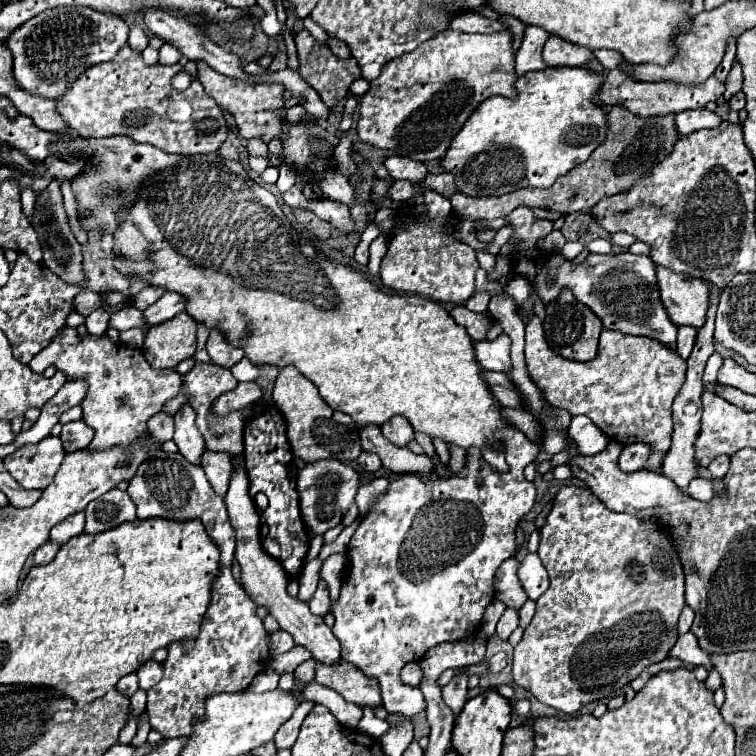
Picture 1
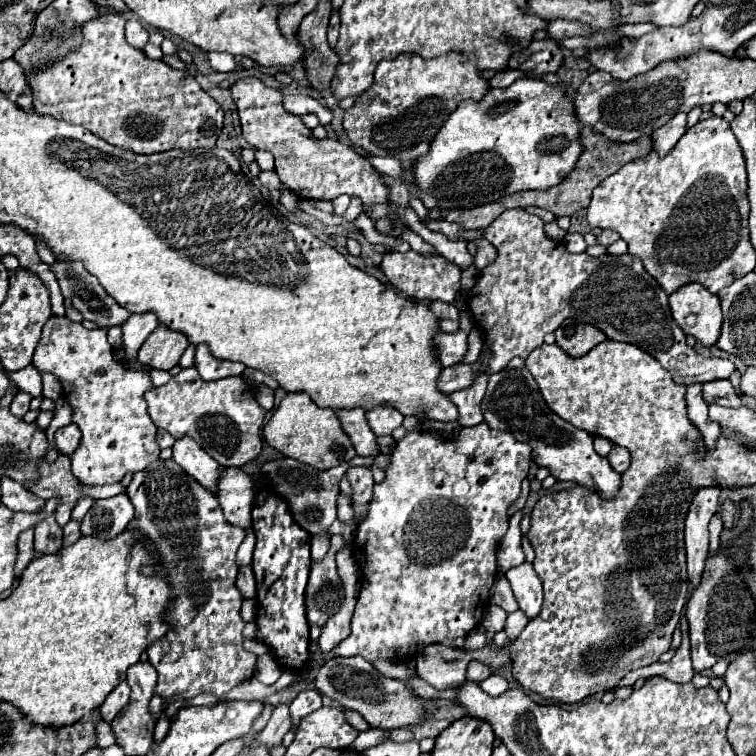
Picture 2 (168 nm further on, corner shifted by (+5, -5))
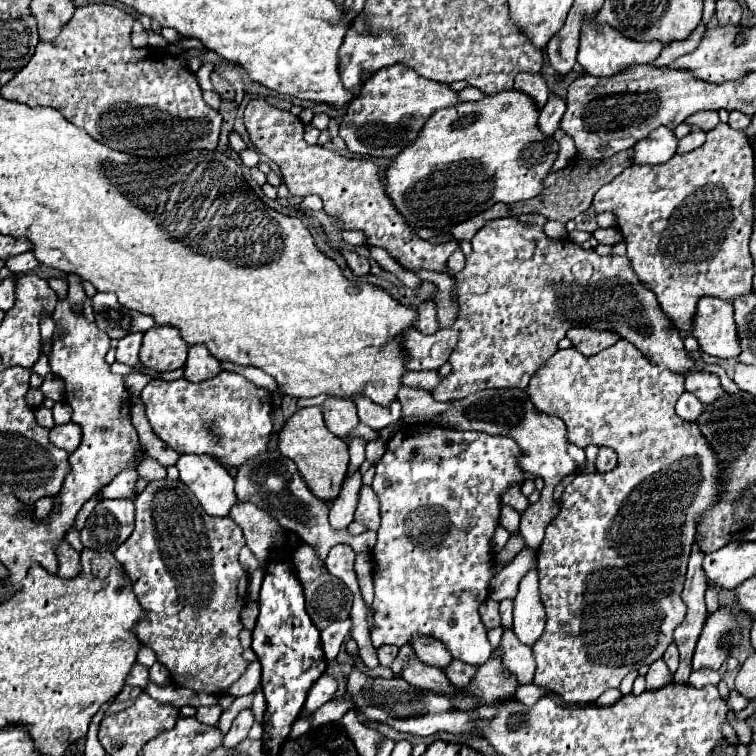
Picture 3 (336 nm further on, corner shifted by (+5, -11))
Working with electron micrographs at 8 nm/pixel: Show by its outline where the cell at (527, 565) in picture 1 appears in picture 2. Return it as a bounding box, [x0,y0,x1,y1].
[505,563,543,617]

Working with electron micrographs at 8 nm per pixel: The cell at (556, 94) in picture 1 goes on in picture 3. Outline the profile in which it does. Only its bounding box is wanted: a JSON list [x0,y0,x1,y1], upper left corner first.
[385,91,559,229]

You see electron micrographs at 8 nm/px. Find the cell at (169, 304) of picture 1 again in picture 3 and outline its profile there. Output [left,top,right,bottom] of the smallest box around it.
[117,333,157,375]

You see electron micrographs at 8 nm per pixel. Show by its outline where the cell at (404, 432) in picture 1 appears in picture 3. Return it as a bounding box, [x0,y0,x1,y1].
[355,395,401,431]

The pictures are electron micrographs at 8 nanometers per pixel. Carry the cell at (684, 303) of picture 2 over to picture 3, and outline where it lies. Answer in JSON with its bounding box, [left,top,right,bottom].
[691,297,741,359]

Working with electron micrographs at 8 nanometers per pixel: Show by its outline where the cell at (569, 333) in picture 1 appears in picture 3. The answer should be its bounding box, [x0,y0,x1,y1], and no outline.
[567,327,621,357]

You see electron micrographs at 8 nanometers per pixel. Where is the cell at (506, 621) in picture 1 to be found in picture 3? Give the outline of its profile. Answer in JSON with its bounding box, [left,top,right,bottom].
[479,599,501,629]

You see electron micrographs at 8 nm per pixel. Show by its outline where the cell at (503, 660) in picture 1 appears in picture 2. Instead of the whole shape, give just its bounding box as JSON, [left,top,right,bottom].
[467,661,491,683]

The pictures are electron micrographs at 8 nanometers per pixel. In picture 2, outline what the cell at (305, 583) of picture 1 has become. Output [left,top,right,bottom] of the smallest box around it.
[311,531,329,561]

